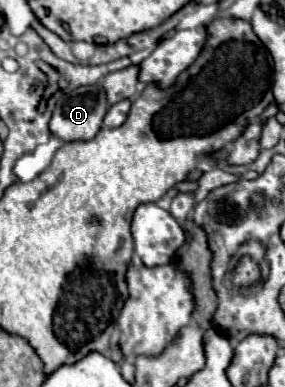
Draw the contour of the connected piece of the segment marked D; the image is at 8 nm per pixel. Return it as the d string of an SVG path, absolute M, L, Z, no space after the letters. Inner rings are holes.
M80 86L62 94L56 102L50 132L68 142L90 140L100 130L108 108L110 104L102 86Z

